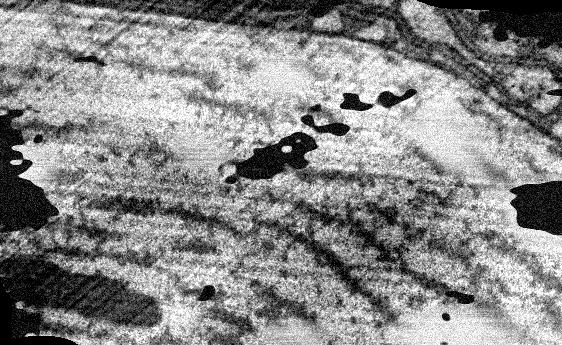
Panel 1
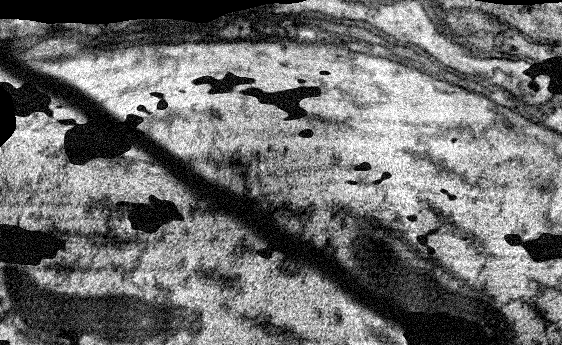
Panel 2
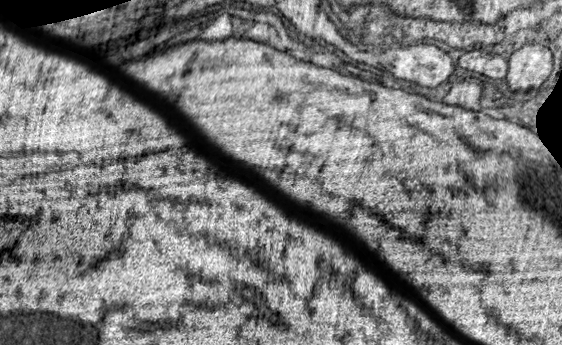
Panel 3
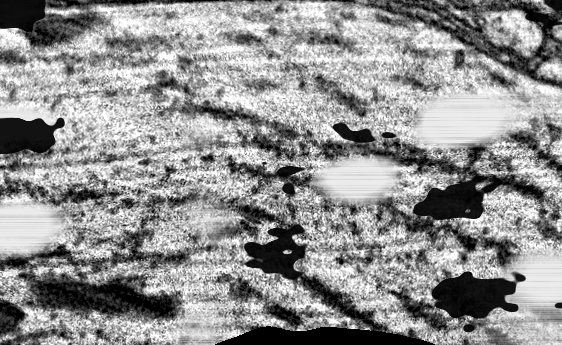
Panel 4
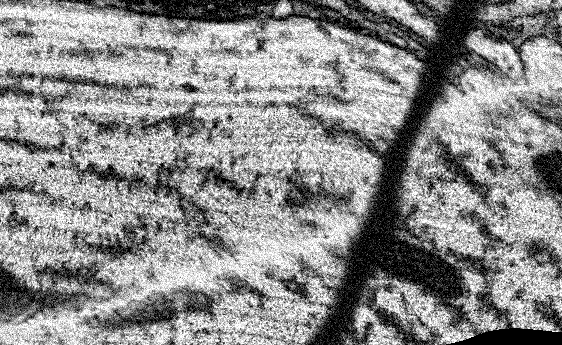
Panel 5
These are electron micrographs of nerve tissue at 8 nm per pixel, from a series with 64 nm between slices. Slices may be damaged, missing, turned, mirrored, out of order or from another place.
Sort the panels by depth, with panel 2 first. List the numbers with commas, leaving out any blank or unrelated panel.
2, 5, 3, 1, 4

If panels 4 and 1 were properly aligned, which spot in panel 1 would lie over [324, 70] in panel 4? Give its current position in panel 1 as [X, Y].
[334, 105]

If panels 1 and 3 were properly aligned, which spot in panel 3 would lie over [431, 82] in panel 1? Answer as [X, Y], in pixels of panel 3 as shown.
[322, 88]

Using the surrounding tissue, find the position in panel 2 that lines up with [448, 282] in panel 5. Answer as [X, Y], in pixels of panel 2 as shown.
[493, 322]

